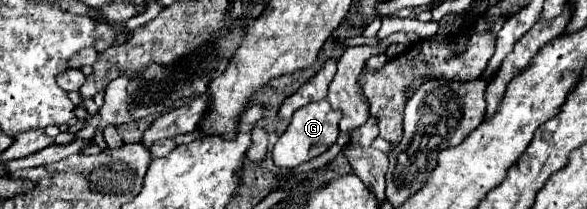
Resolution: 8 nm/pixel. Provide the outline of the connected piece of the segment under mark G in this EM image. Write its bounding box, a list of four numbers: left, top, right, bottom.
[272,100,340,168]

